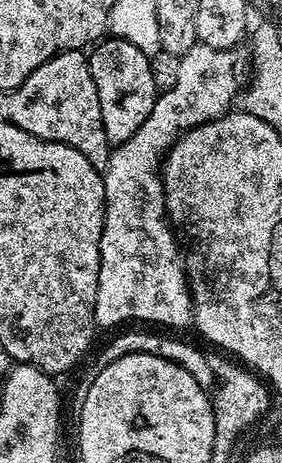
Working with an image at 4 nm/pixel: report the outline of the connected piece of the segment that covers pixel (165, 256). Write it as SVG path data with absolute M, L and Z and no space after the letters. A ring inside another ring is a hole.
M199 43L194 46L185 57L180 58L178 79L174 83L174 87L170 91L160 93L159 96L157 96L154 107L146 119L146 123L142 123L142 127L138 127L138 131L134 131L134 135L130 140L115 146L115 148L109 152L108 168L103 170L102 173L104 179L104 226L102 227L102 239L100 240L100 270L98 271L98 295L96 296L97 326L120 325L123 321L157 321L160 325L184 325L188 321L189 324L190 310L193 308L192 298L190 296L190 282L186 276L186 265L182 260L182 253L180 257L180 249L176 246L176 237L172 234L172 232L174 232L173 226L170 224L164 211L162 154L165 152L169 142L179 137L182 131L192 129L196 125L204 125L208 121L213 121L215 117L222 117L233 108L232 100L234 100L235 97L237 100L238 90L241 88L240 81L236 78L236 55L235 52L227 49L211 49Z

